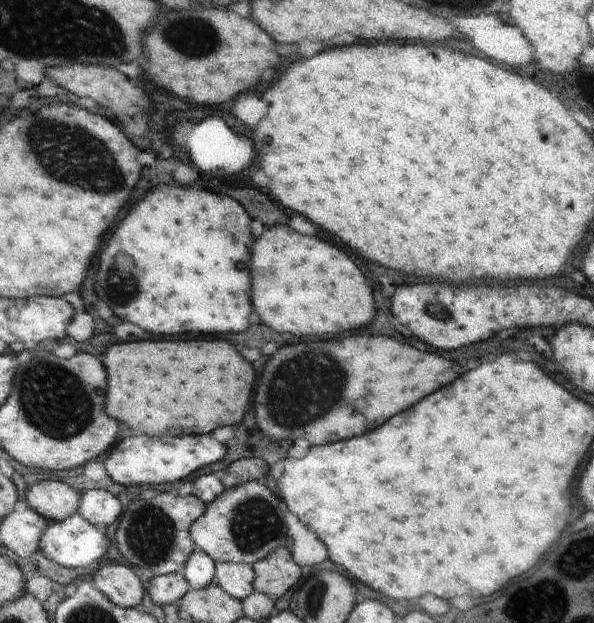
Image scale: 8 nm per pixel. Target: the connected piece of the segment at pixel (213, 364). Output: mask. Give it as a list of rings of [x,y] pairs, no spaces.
[[[220,338],[118,342],[106,350],[104,366],[108,366],[108,414],[120,422],[126,422],[130,428],[142,428],[142,434],[146,436],[184,436],[192,434],[192,430],[194,434],[206,434],[206,418],[208,432],[220,428],[222,424],[236,426],[244,418],[254,384],[252,364],[242,358],[242,354],[228,340]]]

